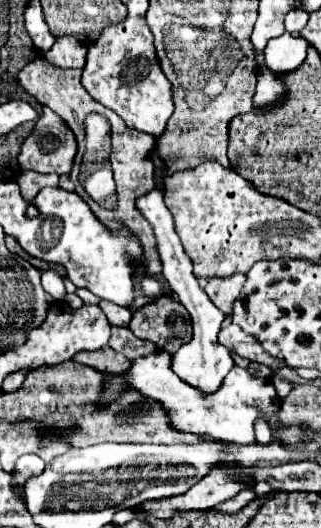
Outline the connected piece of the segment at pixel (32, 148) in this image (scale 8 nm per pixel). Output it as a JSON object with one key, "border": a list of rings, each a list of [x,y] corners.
{"border":[[[42,107],[42,115],[36,121],[34,131],[22,143],[22,151],[18,155],[18,163],[22,169],[32,169],[38,173],[70,173],[72,161],[76,155],[76,139],[70,127],[48,107]]]}

